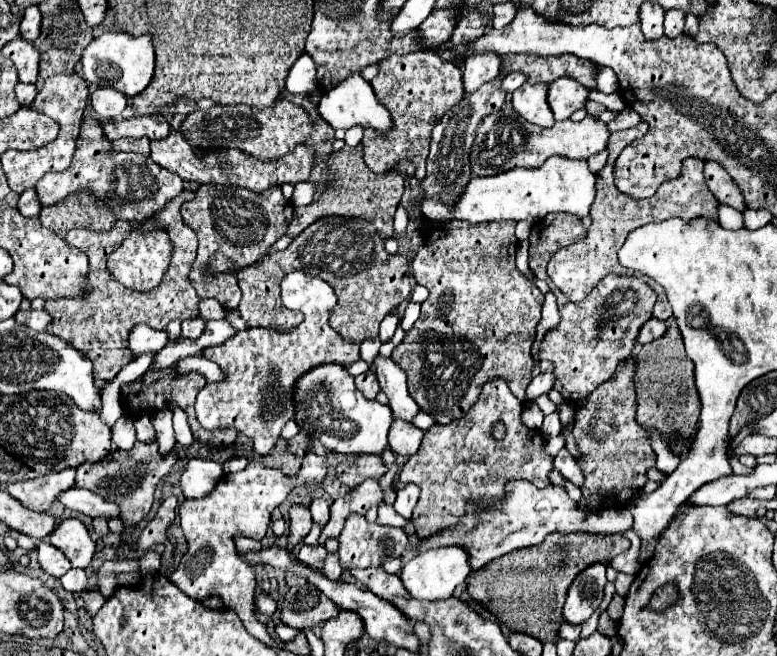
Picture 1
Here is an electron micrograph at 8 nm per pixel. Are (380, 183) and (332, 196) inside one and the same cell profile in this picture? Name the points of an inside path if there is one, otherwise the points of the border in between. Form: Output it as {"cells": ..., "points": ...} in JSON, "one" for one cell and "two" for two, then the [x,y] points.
{"cells":"one","points":[[358,186]]}

